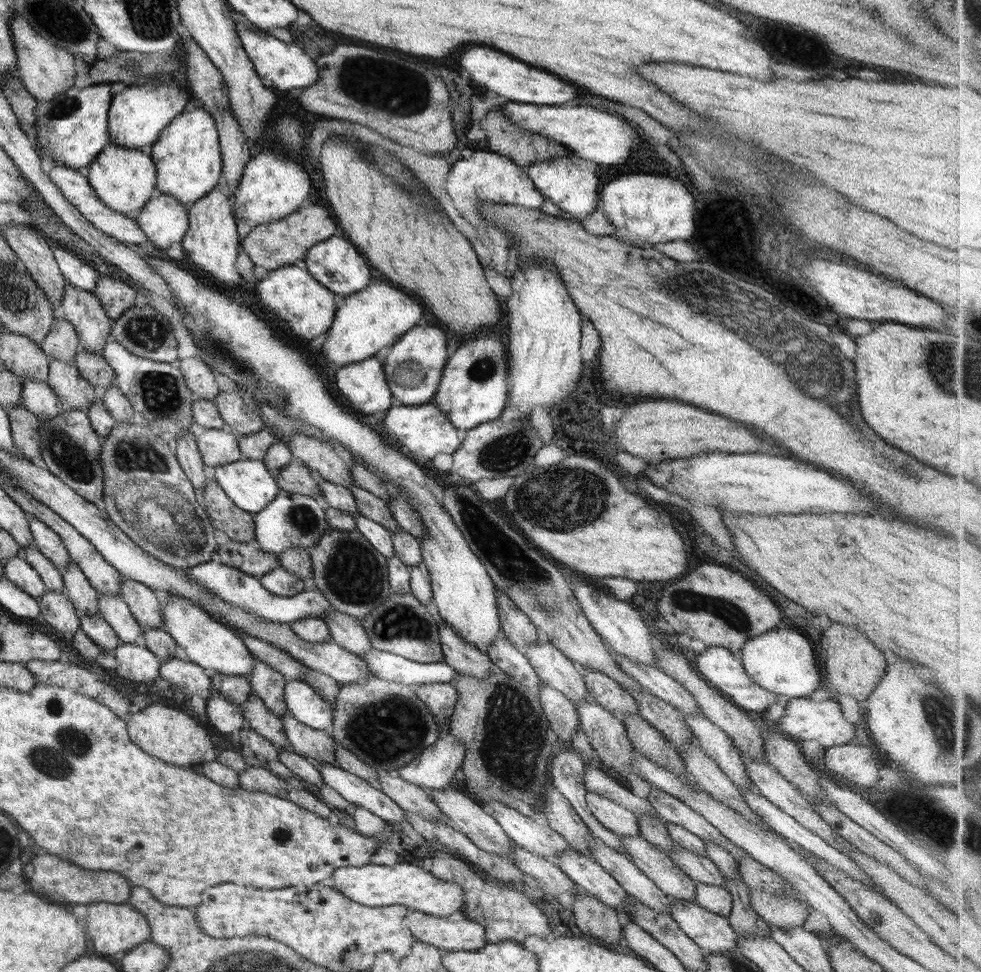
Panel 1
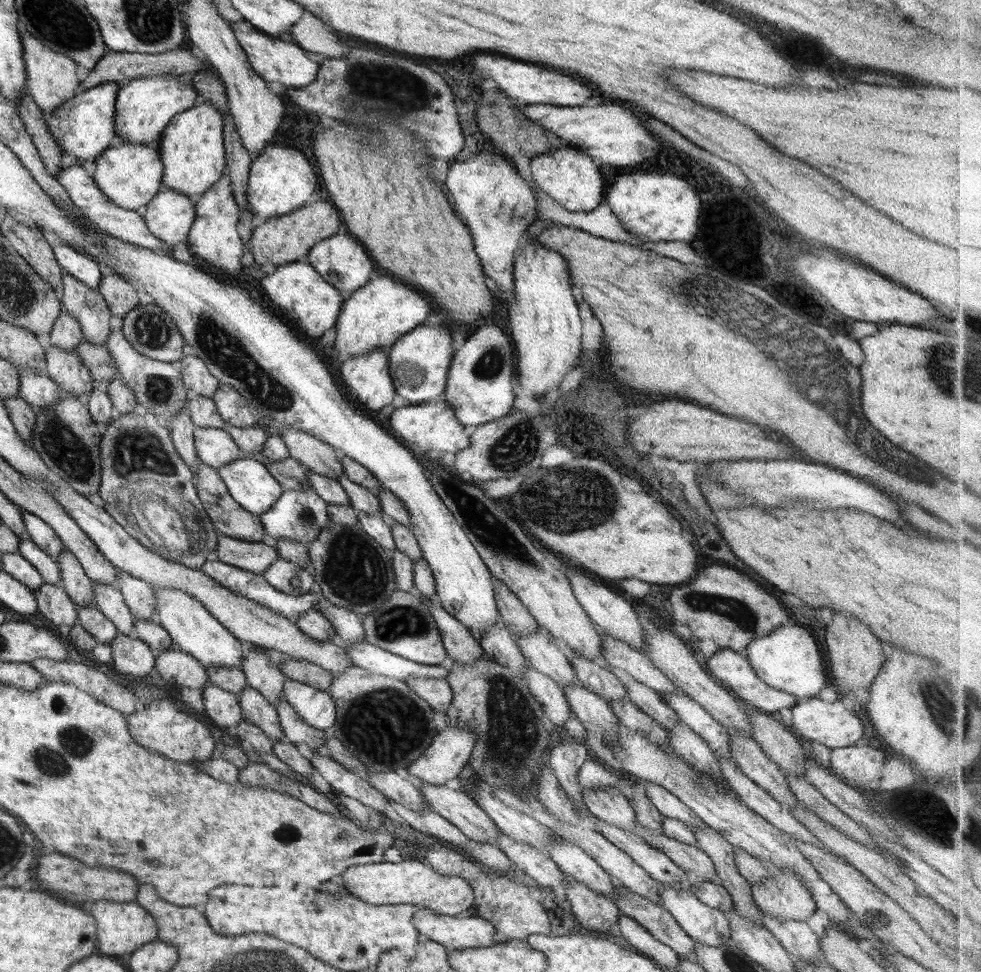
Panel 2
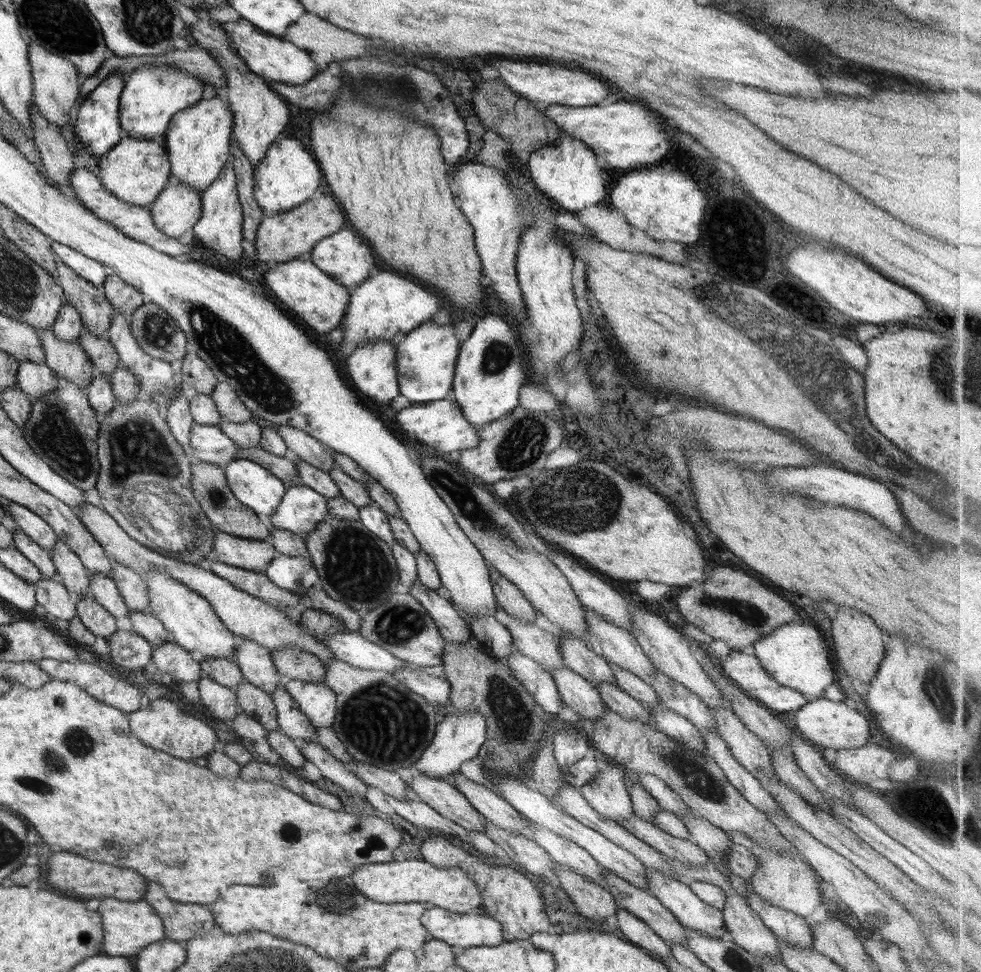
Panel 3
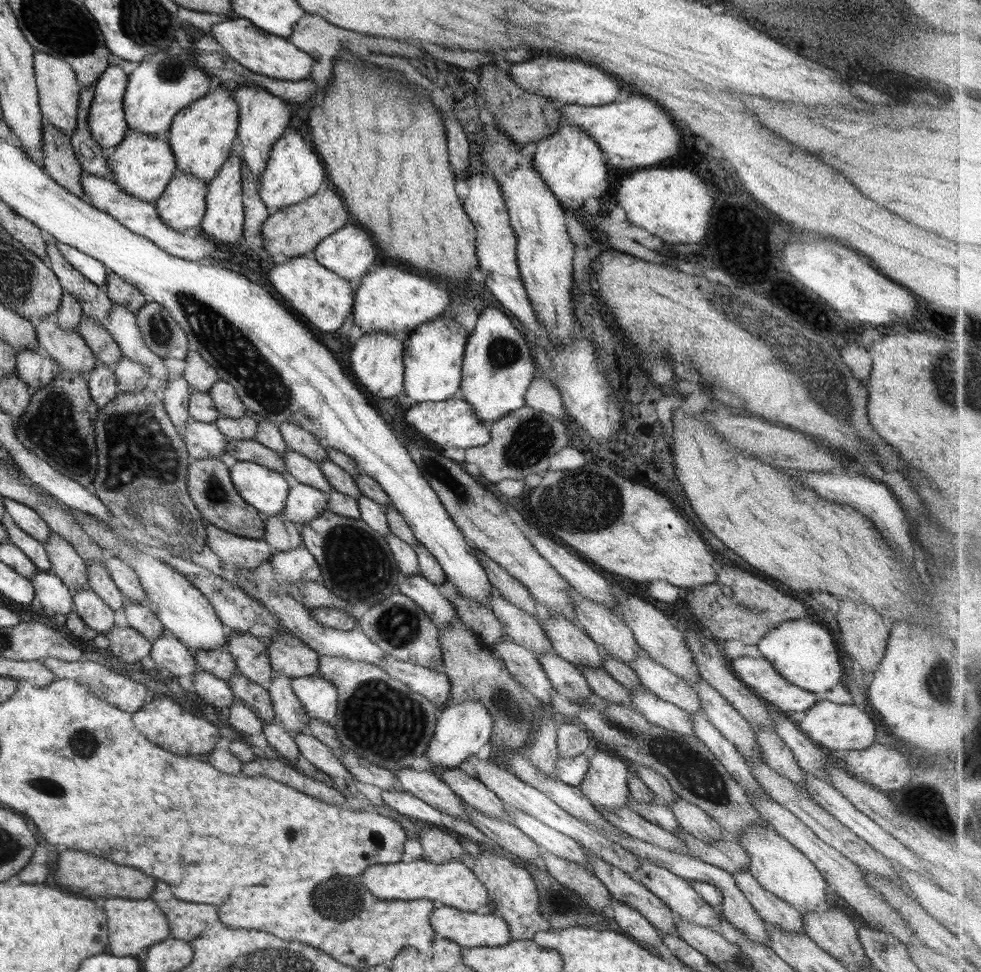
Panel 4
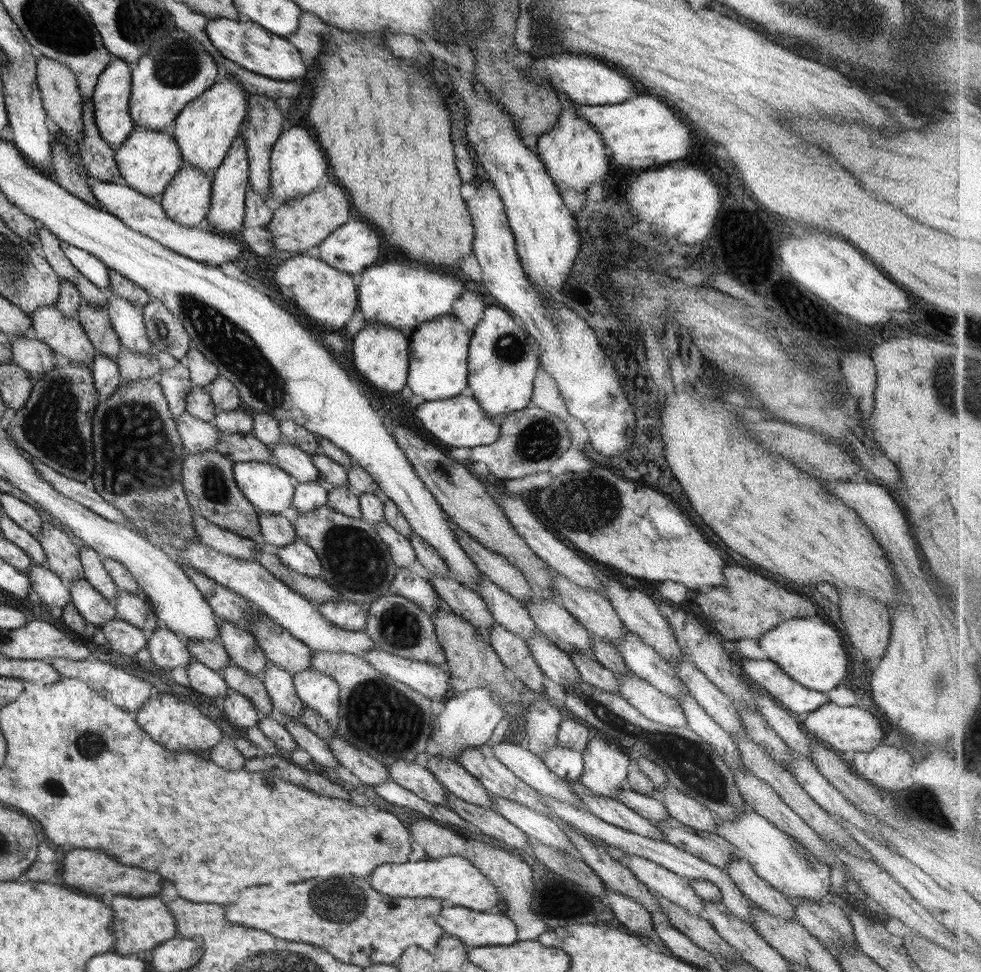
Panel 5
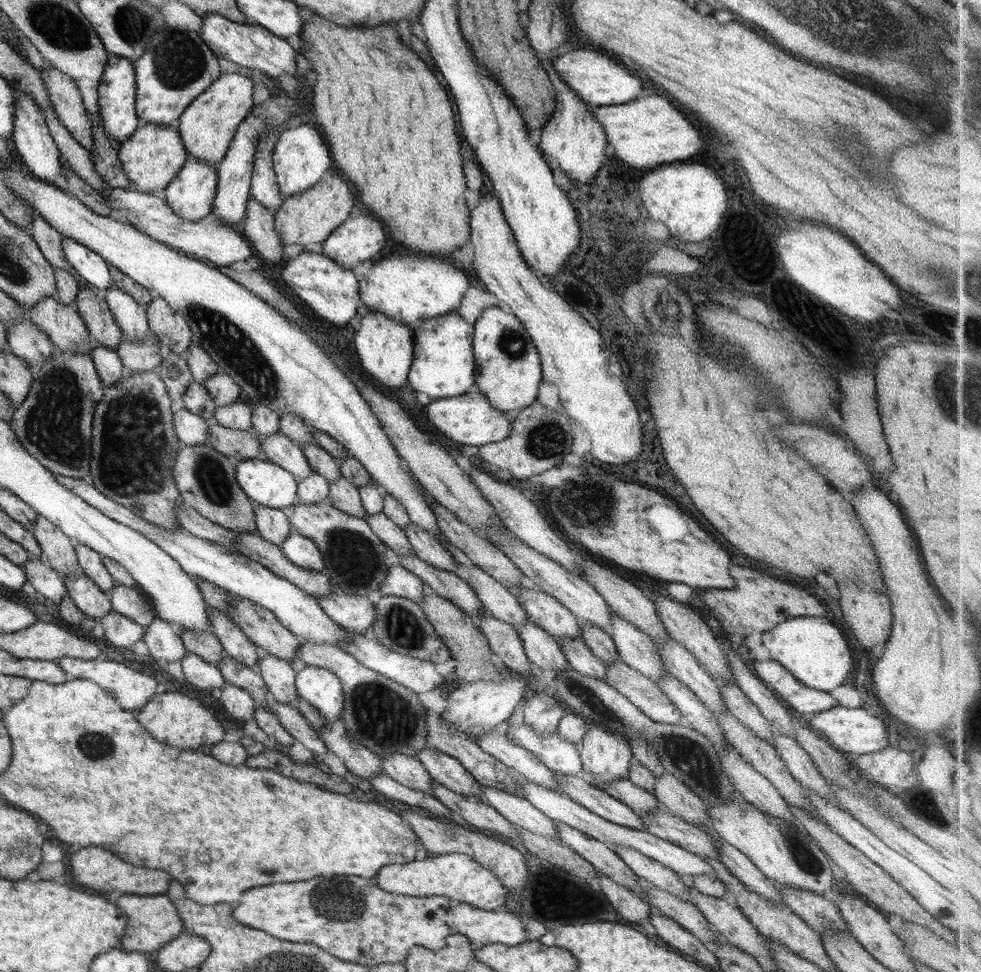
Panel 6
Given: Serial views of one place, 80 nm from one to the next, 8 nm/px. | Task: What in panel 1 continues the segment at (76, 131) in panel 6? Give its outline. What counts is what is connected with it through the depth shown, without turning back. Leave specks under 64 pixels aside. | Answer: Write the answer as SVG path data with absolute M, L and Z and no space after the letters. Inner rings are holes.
M20 13L11 18L12 41L16 44L17 77L22 81L25 89L37 102L50 102L54 96L64 94L74 86L76 70L74 70L74 58L72 53L66 49L52 44L43 36L40 36L36 29L28 24L28 19Z

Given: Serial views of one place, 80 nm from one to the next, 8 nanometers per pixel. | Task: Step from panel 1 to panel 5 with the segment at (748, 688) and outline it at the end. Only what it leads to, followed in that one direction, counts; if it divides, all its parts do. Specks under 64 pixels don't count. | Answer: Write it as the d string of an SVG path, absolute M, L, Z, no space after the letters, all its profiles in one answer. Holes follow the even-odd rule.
M743 658L736 664L736 669L745 680L763 688L782 707L796 716L804 712L814 712L823 704L831 702L825 693L808 690L792 680L772 660Z

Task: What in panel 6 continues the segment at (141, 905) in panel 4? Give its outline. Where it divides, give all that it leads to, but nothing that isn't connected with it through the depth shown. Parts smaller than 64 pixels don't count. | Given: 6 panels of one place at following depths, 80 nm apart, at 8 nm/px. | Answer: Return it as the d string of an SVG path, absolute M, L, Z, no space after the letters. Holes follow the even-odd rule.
M122 895L116 898L116 905L127 913L128 926L122 940L122 950L127 952L154 952L159 951L168 942L176 939L184 932L184 923L172 901L164 895L138 896Z

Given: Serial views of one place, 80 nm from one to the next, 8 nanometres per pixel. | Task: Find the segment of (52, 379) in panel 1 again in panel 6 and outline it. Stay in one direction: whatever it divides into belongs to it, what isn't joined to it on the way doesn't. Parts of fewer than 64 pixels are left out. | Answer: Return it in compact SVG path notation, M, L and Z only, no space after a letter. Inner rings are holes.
M56 294L48 296L41 300L37 305L31 307L30 319L35 321L44 332L50 336L51 341L56 345L58 350L64 352L88 352L93 349L90 346L90 332L87 323L80 316L79 311L74 305L63 304L62 301L56 299Z

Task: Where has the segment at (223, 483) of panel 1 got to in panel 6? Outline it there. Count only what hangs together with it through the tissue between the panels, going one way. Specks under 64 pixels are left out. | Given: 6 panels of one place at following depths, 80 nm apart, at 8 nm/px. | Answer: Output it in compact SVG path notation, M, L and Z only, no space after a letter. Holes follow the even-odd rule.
M256 458L235 462L235 478L254 503L276 510L299 504L296 478L271 461Z

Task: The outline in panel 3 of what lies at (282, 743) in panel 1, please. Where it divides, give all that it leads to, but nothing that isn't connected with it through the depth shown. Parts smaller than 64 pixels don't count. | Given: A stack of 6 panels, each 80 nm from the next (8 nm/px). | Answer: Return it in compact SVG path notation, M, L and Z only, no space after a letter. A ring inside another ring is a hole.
M246 680L237 686L235 693L241 710L262 724L267 732L280 730L275 704L270 694Z

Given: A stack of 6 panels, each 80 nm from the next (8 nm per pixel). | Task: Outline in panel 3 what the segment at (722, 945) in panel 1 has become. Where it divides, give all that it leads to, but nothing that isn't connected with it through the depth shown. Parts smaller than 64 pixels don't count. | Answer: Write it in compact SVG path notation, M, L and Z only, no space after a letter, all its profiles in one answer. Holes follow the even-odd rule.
M647 870L651 894L684 926L684 929L706 933L712 939L727 937L723 912L706 904L694 894L687 882L670 878L655 870Z

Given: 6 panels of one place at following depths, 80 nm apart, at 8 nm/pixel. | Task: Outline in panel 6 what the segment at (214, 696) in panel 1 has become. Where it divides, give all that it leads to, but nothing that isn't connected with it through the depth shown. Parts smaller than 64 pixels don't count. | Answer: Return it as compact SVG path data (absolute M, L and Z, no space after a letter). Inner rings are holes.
M187 652L180 662L185 679L194 688L210 692L214 688L222 688L225 685L224 677L218 667L204 662L200 655Z

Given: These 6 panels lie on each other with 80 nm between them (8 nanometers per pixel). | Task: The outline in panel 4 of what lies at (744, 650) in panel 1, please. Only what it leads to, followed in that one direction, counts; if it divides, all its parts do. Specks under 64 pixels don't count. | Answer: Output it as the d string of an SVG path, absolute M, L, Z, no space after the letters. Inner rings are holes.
M806 620L784 622L778 628L770 630L757 642L760 654L773 664L790 684L822 696L832 686L840 682L845 672L842 653L835 642L834 634L830 634L824 626Z

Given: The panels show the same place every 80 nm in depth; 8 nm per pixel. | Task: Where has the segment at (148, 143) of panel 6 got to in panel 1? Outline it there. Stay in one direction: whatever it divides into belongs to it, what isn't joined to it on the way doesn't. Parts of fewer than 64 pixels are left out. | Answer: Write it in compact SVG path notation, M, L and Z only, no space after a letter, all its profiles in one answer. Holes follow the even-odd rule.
M114 144L103 148L98 158L88 168L86 177L90 181L91 187L95 189L96 196L108 208L120 214L134 215L142 210L143 206L156 194L156 169L150 156L146 156L138 150L130 150Z

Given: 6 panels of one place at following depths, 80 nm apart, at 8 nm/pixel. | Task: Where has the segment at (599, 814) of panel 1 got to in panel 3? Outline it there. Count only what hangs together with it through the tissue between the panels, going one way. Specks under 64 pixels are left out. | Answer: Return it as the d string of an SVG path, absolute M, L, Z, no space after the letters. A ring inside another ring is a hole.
M611 760L599 769L594 780L578 789L588 804L608 820L618 823L629 820L634 814L631 796L624 785L624 768Z

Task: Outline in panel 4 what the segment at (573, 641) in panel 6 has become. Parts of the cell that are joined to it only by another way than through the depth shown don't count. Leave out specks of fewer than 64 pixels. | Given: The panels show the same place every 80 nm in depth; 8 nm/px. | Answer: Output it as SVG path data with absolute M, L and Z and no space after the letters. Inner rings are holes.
M580 666L580 670L586 677L590 688L600 698L614 704L631 706L631 694L628 687L616 682L603 668Z

